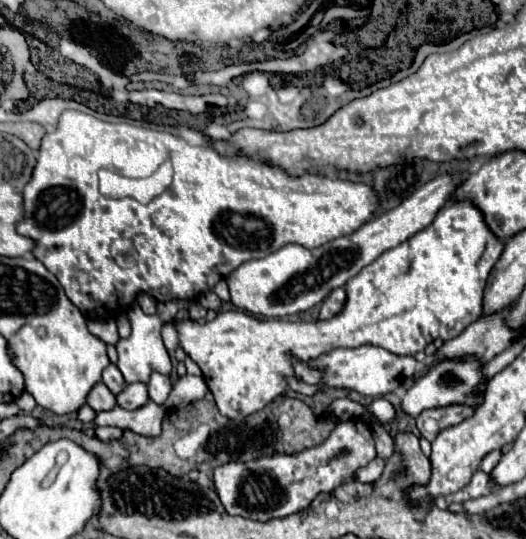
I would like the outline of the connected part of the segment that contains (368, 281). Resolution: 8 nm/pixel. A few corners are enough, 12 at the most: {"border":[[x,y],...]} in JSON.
{"border":[[471,202],[347,282],[325,322],[167,322],[219,412],[287,390],[293,358],[415,356],[481,316],[503,242]]}

